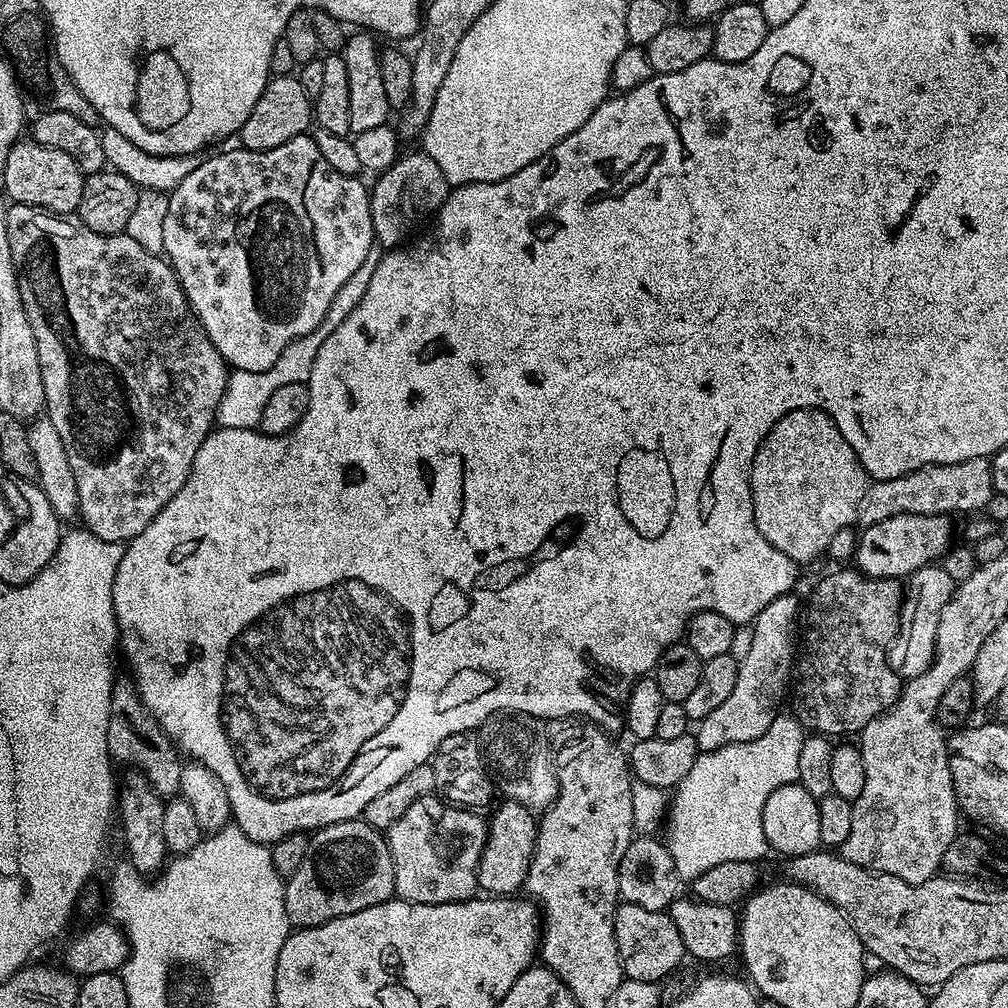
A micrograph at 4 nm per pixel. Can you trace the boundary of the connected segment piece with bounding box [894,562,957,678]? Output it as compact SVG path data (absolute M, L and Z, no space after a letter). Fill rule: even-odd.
M933 562L925 564L923 568L913 572L907 584L906 627L898 640L900 661L895 661L894 664L896 673L901 678L911 678L922 674L932 664L936 653L938 618L942 618L942 610L946 606L946 602L950 602L950 598L956 593L957 581L952 580L950 574L946 574L946 570L939 563Z

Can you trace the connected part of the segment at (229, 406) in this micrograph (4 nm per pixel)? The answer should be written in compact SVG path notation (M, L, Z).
M372 243L366 262L362 262L362 266L358 266L358 270L354 270L354 274L348 279L346 286L342 286L342 290L338 290L338 294L334 298L334 302L330 302L330 308L326 310L322 322L318 322L318 326L314 330L310 330L310 334L290 342L290 346L286 346L286 350L282 350L282 354L278 354L278 362L274 362L274 366L270 366L270 370L261 372L254 370L229 371L226 390L216 407L215 423L219 427L256 428L262 418L262 409L266 407L266 401L274 394L274 390L278 390L281 386L290 386L290 382L308 383L310 370L314 366L314 358L318 358L318 350L321 349L322 342L326 342L328 335L334 330L338 330L338 326L342 326L342 322L346 320L350 310L354 310L354 306L358 306L358 302L362 302L362 294L366 294L366 290L370 288L370 278L374 278L374 270L380 259L383 258L385 251L386 249L381 244Z

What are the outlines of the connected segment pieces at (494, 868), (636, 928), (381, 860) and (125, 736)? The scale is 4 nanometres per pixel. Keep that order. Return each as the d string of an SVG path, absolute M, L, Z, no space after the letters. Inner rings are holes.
M505 799L503 803L504 805L493 814L492 820L490 816L487 821L488 837L476 871L479 891L492 898L512 898L523 889L526 874L530 870L530 858L534 854L538 827L533 809L509 799Z
M617 903L614 914L614 938L618 942L618 954L622 958L625 977L629 980L651 984L663 981L663 976L670 975L683 960L686 960L682 934L678 934L678 926L674 926L671 915L667 911L646 910L643 906Z
M363 818L343 820L311 833L302 866L298 866L298 870L294 870L294 874L287 877L284 885L284 905L288 922L296 928L313 928L330 922L336 916L358 914L358 910L378 906L395 896L394 860L388 849L388 837L381 829L370 826Z
M117 675L115 682L112 683L106 742L113 761L117 765L128 764L124 766L143 774L160 797L172 798L179 793L179 779L184 768L182 753L164 733L162 726L149 714L136 689L136 681L131 675Z

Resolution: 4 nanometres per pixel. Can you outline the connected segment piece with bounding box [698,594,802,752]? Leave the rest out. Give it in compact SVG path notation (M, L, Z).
M796 594L779 596L756 616L750 625L752 637L748 640L748 649L739 657L738 683L734 691L714 714L706 714L699 720L704 728L702 748L704 752L713 752L738 742L750 742L762 738L766 730L781 715L780 703L785 703L790 681L794 676L794 657L798 652L798 621L802 616L802 600Z

